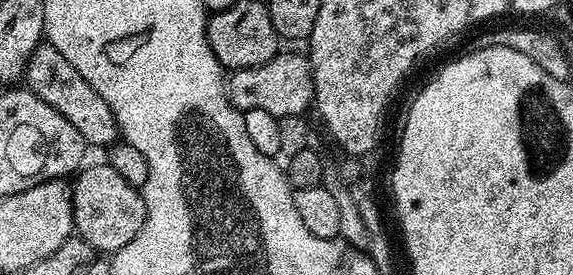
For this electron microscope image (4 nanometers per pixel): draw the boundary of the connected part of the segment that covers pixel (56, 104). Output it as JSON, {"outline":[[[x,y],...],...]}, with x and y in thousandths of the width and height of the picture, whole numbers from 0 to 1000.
{"outline":[[[70,153],[54,196],[45,229],[42,302],[51,331],[70,353],[70,367],[77,367],[77,382],[91,382],[91,396],[98,396],[105,425],[115,429],[159,538],[185,542],[208,516],[206,444],[195,396],[188,396],[188,375],[175,353],[175,338],[168,338],[168,324],[161,324],[161,309],[154,309],[154,295],[147,295],[147,280],[140,280],[140,265],[133,265],[131,244],[87,156]]]}

